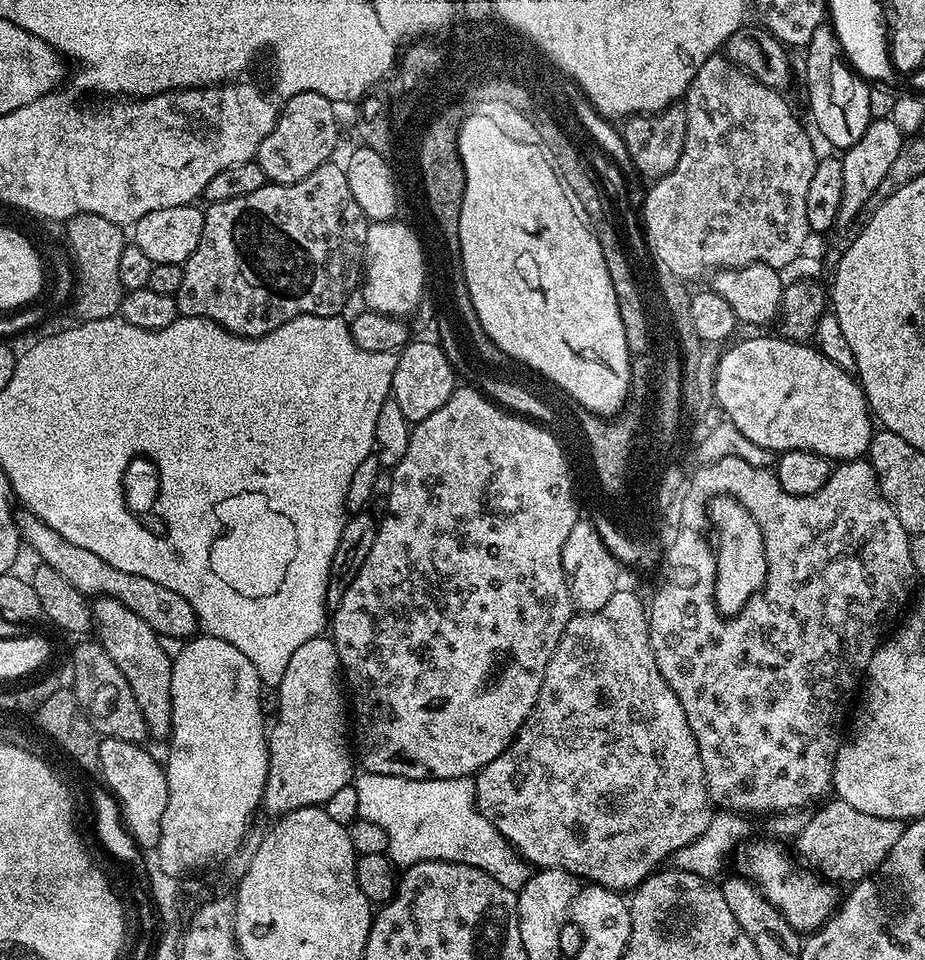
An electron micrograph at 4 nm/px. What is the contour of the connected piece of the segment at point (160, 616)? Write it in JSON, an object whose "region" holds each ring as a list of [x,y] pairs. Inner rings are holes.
{"region":[[[27,510],[21,511],[16,516],[16,528],[20,531],[21,541],[28,544],[36,551],[36,560],[39,563],[50,566],[52,570],[58,570],[74,590],[89,598],[99,598],[109,596],[115,600],[120,600],[122,606],[130,606],[142,622],[146,622],[156,635],[170,635],[184,641],[197,635],[198,625],[194,606],[182,598],[174,590],[166,590],[166,586],[158,586],[158,582],[150,582],[150,578],[142,578],[142,574],[126,574],[126,570],[118,570],[115,566],[110,566],[110,562],[102,562],[98,554],[90,554],[90,550],[82,550],[80,546],[74,546],[72,542],[66,542],[62,534],[56,530],[50,530],[46,522],[42,522]]]}

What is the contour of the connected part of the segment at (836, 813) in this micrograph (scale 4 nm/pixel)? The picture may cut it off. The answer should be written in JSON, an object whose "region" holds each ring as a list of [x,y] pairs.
{"region":[[[832,798],[825,808],[809,815],[806,828],[795,837],[795,851],[809,869],[815,870],[829,882],[855,882],[869,876],[884,861],[886,854],[902,838],[905,825],[894,818],[876,818],[874,814],[862,814],[846,802]]]}

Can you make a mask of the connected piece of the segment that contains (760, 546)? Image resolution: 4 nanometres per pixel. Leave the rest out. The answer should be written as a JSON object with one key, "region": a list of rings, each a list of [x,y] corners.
{"region":[[[716,496],[707,507],[708,518],[716,524],[716,580],[714,600],[721,615],[736,615],[746,602],[764,585],[768,573],[765,558],[765,544],[762,532],[753,516],[737,500],[728,496]]]}

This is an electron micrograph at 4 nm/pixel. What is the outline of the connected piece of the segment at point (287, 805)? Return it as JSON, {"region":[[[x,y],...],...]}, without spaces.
{"region":[[[324,634],[310,638],[310,642],[302,642],[302,646],[298,646],[298,650],[294,650],[294,654],[287,656],[283,664],[284,673],[280,676],[280,709],[276,712],[276,725],[273,728],[271,725],[268,732],[268,773],[266,774],[266,786],[264,787],[264,798],[262,801],[263,811],[268,811],[272,818],[279,818],[285,812],[293,812],[299,808],[323,806],[337,790],[342,790],[342,786],[349,784],[354,776],[354,773],[352,774],[354,752],[350,747],[350,716],[346,711],[346,688],[342,683],[342,669],[338,658],[338,650],[334,646],[334,642]]]}

